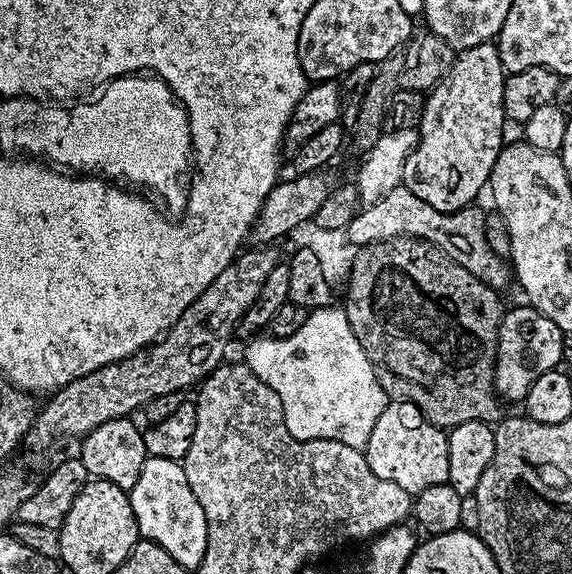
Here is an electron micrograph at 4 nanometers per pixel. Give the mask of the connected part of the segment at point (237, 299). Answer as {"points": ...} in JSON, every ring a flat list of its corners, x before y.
{"points":[[256,245,253,251,241,250,240,254,233,259,218,277,199,297,193,301,182,313,180,320,169,331,164,332,156,342,145,347,144,350,134,353,117,363,102,365,102,369,94,369,94,373,86,373,86,377,78,377,70,381,59,391,51,396,48,404,41,406,36,413,36,422,24,437,23,446,32,451,48,451,51,447,59,445,63,439,83,440,98,425,102,425,111,419,131,416,131,411,139,412,144,404,149,403,154,397,162,397,166,393,175,391,187,392,187,387,195,388,207,379,208,374,221,363,225,362,228,351,228,342,232,334,237,334,240,318,254,305,258,293,262,293,262,285,266,285,266,277,270,269,274,269,282,262,279,246]]}

